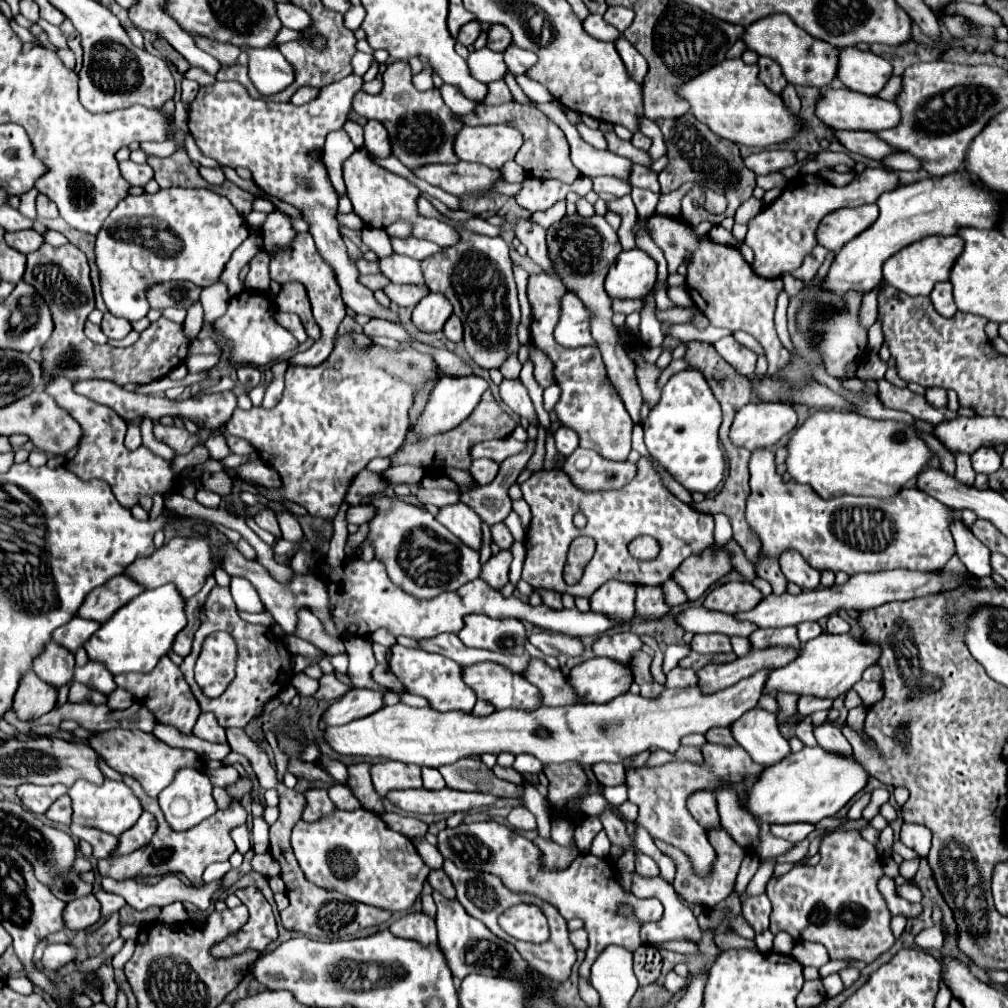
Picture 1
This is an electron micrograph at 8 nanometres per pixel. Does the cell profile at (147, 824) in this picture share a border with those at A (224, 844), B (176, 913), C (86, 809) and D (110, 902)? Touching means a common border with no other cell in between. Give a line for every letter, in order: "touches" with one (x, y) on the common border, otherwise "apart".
A: touches (149, 840)
B: apart
C: touches (132, 825)
D: apart

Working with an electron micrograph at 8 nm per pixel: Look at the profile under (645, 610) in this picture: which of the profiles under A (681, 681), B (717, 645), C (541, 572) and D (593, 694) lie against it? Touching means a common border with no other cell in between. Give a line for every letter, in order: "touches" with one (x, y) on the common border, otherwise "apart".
A: apart
B: apart
C: touches (649, 585)
D: apart

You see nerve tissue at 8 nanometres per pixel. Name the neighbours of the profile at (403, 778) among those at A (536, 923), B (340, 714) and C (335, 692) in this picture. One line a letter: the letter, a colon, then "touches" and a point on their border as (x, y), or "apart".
A: apart
B: apart
C: apart

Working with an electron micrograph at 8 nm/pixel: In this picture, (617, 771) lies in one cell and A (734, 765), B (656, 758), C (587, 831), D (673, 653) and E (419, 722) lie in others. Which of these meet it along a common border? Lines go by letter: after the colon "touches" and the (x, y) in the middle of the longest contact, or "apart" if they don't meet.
A: touches (624, 773)
B: apart
C: apart
D: apart
E: touches (607, 762)

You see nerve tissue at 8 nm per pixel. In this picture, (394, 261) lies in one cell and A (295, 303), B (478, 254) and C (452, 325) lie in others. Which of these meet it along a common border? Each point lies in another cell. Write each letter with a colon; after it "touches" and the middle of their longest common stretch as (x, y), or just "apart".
A: apart
B: touches (422, 273)
C: apart

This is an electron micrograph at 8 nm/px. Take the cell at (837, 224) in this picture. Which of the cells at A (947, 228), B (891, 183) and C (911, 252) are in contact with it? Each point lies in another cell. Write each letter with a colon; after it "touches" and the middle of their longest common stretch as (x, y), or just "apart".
A: touches (864, 229)
B: touches (833, 211)
C: apart

